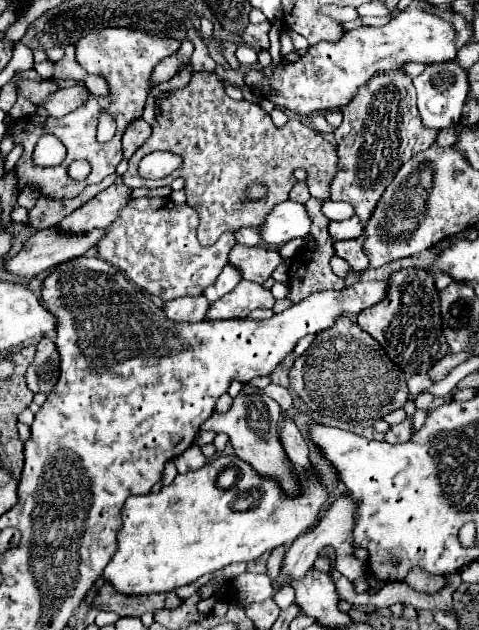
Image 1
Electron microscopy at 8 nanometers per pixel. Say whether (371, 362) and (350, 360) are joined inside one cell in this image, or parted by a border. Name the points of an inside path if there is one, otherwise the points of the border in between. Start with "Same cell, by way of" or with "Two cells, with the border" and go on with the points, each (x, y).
Same cell, by way of (360, 366)

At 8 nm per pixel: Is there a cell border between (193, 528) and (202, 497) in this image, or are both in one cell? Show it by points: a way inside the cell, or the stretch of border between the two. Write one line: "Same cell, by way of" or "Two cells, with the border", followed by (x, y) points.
Same cell, by way of (193, 513)

